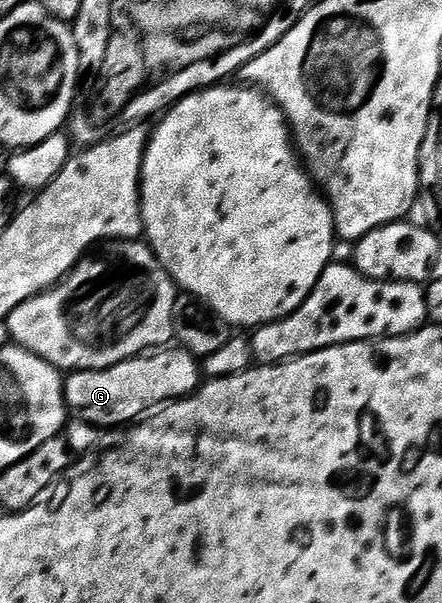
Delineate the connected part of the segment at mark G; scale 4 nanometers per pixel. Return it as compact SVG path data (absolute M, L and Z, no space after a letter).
M168 346L115 364L112 368L104 368L101 372L71 373L64 382L64 400L75 419L95 424L101 430L119 429L139 421L147 413L144 412L147 408L156 410L173 400L191 396L201 383L201 361L179 346Z

